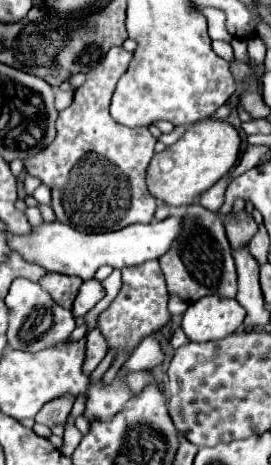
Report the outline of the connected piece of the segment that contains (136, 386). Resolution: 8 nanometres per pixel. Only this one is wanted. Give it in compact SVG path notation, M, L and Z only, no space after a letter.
M133 372L133 374L125 376L125 384L133 394L137 394L141 388L145 388L151 382L153 382L153 376L147 372Z

